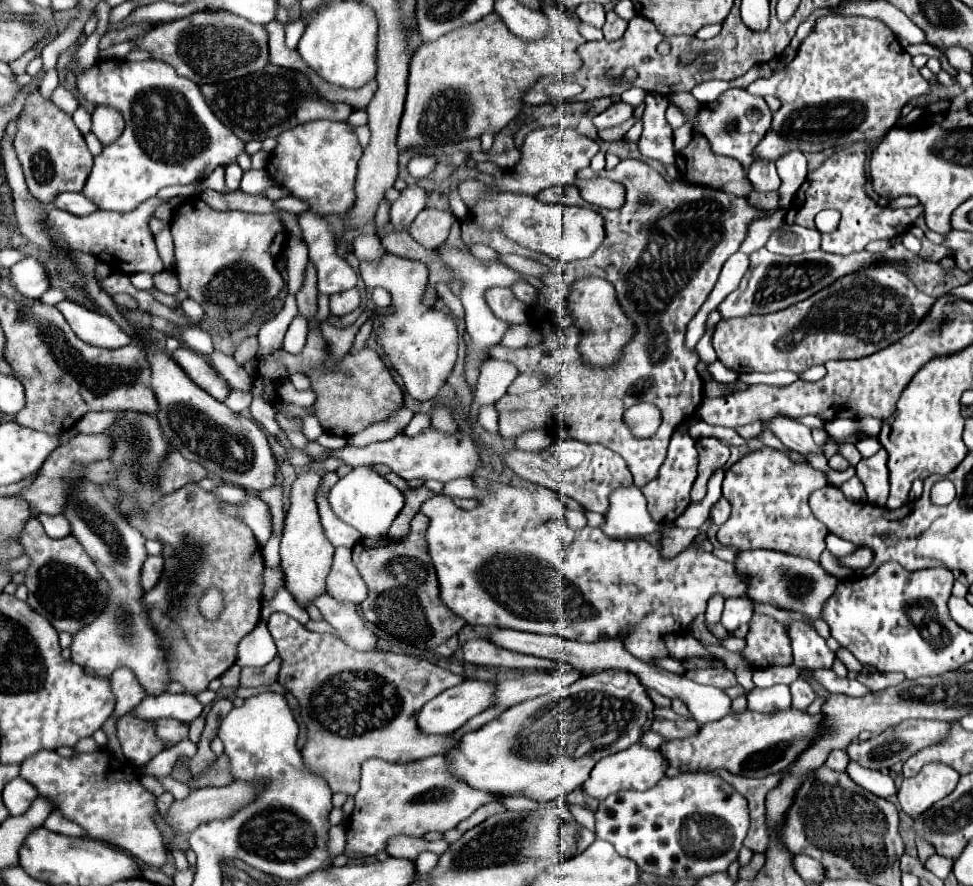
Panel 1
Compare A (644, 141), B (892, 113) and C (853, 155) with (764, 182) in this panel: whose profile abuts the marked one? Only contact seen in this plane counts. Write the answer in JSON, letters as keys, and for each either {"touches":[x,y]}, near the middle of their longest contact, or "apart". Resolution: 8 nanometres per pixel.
{"A":"apart","B":{"touches":[764,161]},"C":"apart"}

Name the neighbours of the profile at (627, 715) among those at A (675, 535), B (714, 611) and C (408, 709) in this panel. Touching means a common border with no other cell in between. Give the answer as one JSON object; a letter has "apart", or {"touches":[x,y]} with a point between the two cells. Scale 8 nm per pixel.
{"A":"apart","B":"apart","C":{"touches":[451,748]}}

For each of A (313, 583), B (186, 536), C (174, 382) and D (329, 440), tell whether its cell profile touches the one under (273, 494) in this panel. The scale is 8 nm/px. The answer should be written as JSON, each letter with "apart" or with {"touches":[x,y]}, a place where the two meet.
{"A":{"touches":[283,525]},"B":"apart","C":{"touches":[274,483]},"D":"apart"}

